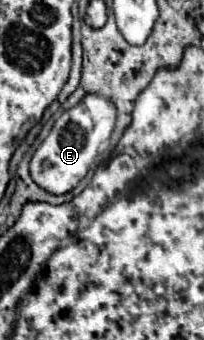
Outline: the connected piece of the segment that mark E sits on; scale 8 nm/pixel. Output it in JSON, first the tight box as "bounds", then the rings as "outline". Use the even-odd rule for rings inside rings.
{"bounds":[30,94,116,194],"outline":[[[86,94],[74,108],[64,110],[54,122],[46,140],[38,146],[30,160],[30,174],[38,186],[44,186],[50,194],[66,194],[78,186],[78,182],[88,174],[94,158],[108,142],[116,122],[116,106],[110,98],[100,94]]]}

